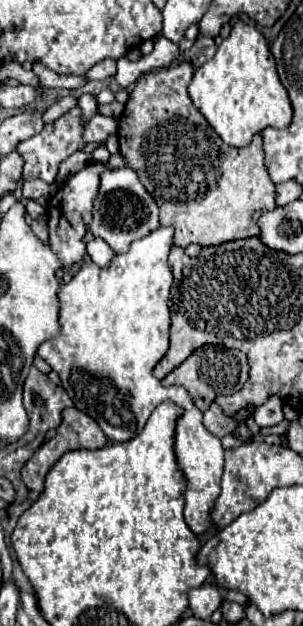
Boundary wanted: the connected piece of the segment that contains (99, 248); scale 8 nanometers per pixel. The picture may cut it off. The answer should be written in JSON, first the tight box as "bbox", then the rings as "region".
{"bbox":[87,237,115,269],"region":[[[95,237],[87,243],[87,255],[95,265],[101,265],[105,269],[105,265],[109,265],[109,261],[115,257],[115,251],[103,239]]]}

